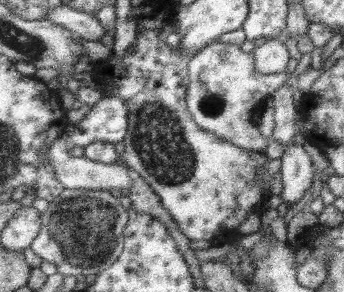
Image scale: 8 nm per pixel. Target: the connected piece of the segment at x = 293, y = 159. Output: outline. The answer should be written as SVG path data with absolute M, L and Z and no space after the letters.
M299 141L289 144L282 158L284 190L281 195L289 205L294 205L299 203L313 187L317 177L317 167L309 151L306 151L303 143Z

